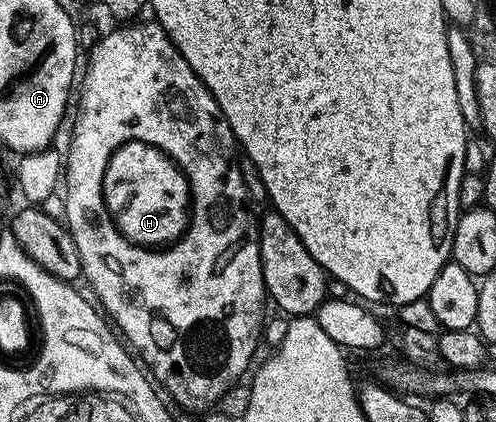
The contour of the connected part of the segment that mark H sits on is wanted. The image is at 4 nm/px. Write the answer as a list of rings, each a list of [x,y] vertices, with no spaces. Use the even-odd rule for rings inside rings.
[[[122,139],[122,143],[110,147],[106,167],[102,167],[102,183],[98,183],[98,203],[106,211],[98,219],[106,219],[126,247],[146,251],[146,255],[170,255],[170,250],[178,251],[190,235],[183,230],[176,238],[174,223],[185,225],[198,215],[198,199],[194,199],[190,171],[162,143],[150,143],[150,139]]]

